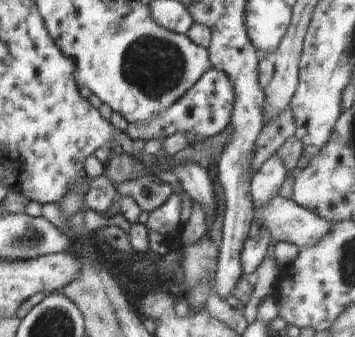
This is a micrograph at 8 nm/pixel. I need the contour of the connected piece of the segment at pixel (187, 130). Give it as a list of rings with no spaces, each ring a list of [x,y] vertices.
[[[210,68],[181,98],[178,98],[178,101],[161,114],[156,114],[143,122],[129,123],[124,132],[125,137],[130,137],[132,141],[142,139],[147,142],[150,139],[163,140],[172,134],[179,133],[184,134],[190,144],[195,144],[219,134],[231,123],[234,102],[235,91],[232,80],[225,73]]]

